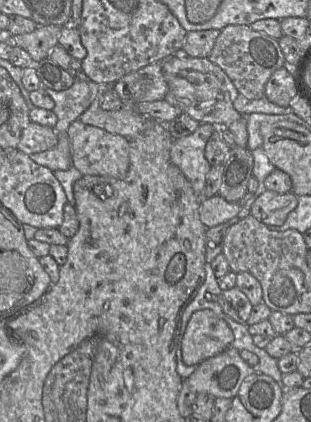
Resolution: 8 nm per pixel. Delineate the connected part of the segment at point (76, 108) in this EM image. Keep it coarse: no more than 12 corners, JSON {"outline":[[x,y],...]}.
{"outline":[[75,78],[63,91],[46,87],[57,116],[54,129],[67,132],[103,87]]}

